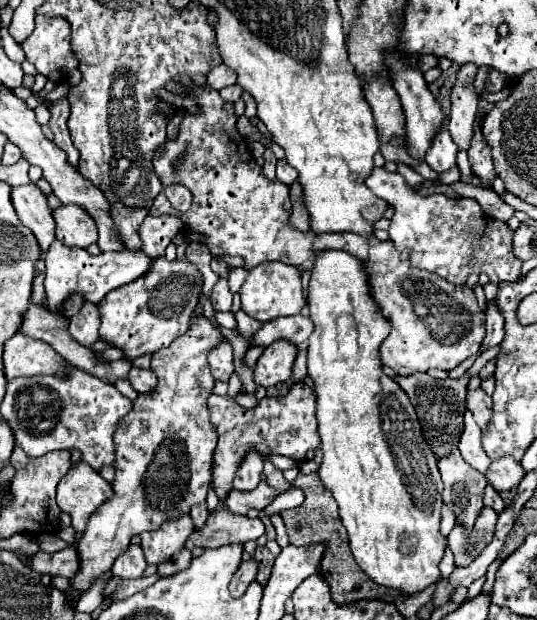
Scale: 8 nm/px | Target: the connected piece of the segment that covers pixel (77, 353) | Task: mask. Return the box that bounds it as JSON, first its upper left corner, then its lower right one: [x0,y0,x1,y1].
[20,305,132,385]

